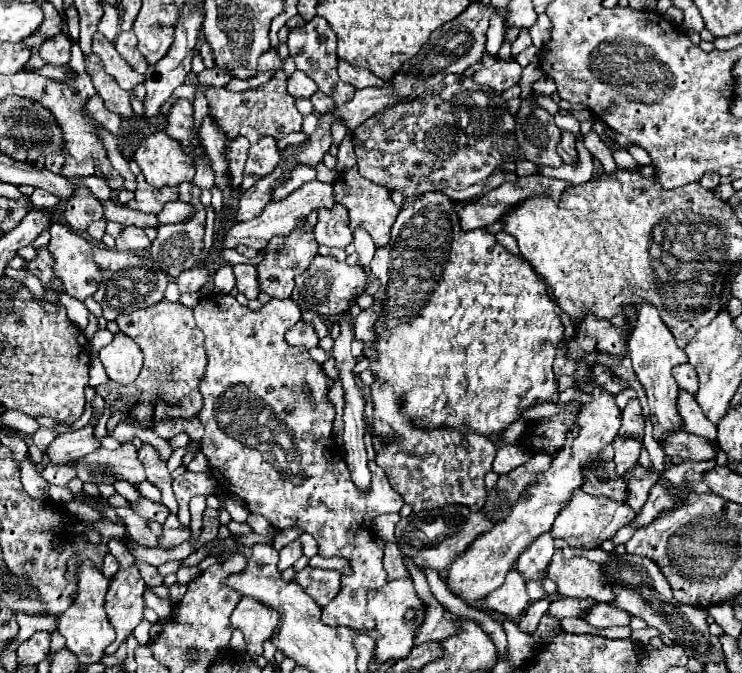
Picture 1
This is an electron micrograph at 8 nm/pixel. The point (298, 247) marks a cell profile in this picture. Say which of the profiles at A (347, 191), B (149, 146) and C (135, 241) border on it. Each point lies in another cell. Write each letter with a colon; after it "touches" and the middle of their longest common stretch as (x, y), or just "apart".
A: apart
B: apart
C: apart

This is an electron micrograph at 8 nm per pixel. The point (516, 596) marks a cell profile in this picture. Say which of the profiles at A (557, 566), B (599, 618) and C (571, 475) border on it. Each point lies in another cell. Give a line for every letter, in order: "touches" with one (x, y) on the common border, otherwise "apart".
A: apart
B: apart
C: touches (502, 584)

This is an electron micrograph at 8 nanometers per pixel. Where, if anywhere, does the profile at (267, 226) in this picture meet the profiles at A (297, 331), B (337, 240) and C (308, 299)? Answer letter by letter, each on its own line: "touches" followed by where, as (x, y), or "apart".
A: apart
B: touches (327, 207)
C: apart

